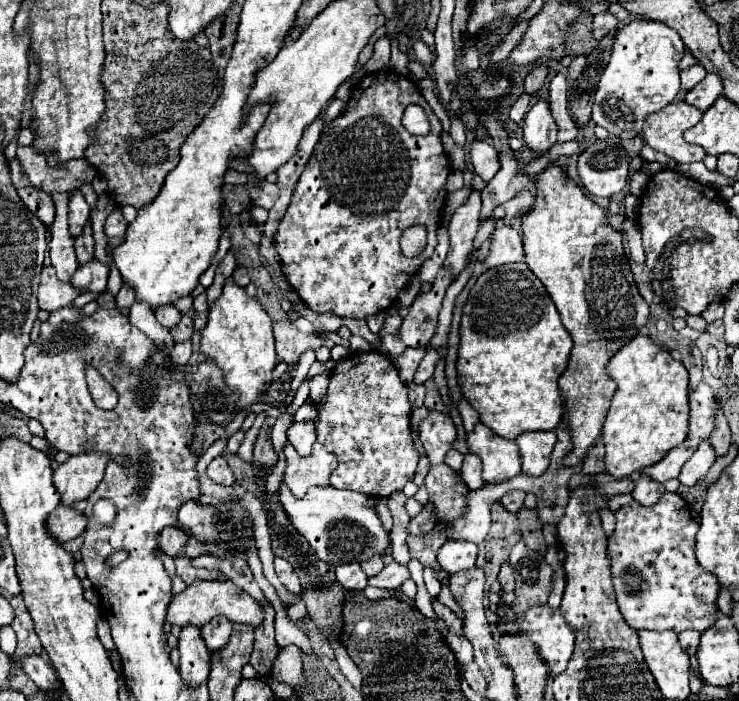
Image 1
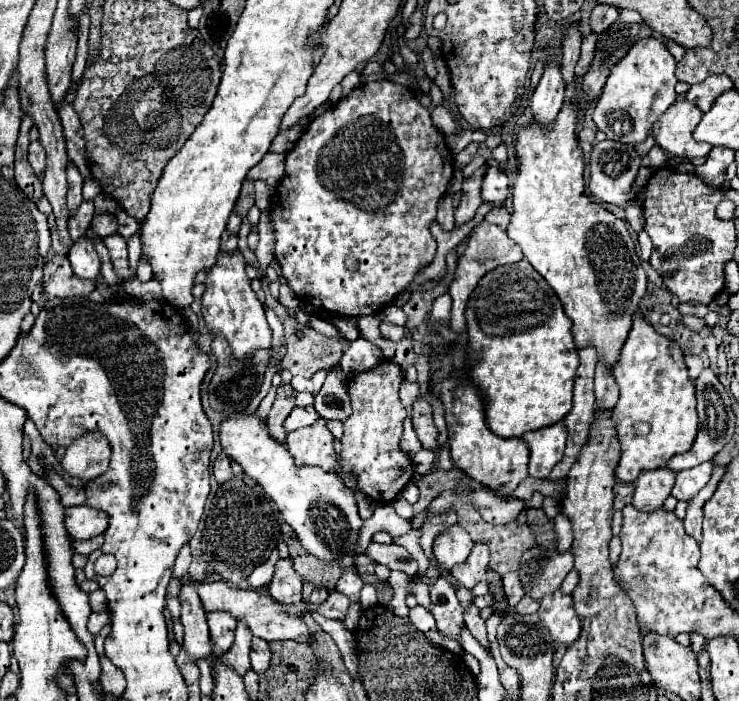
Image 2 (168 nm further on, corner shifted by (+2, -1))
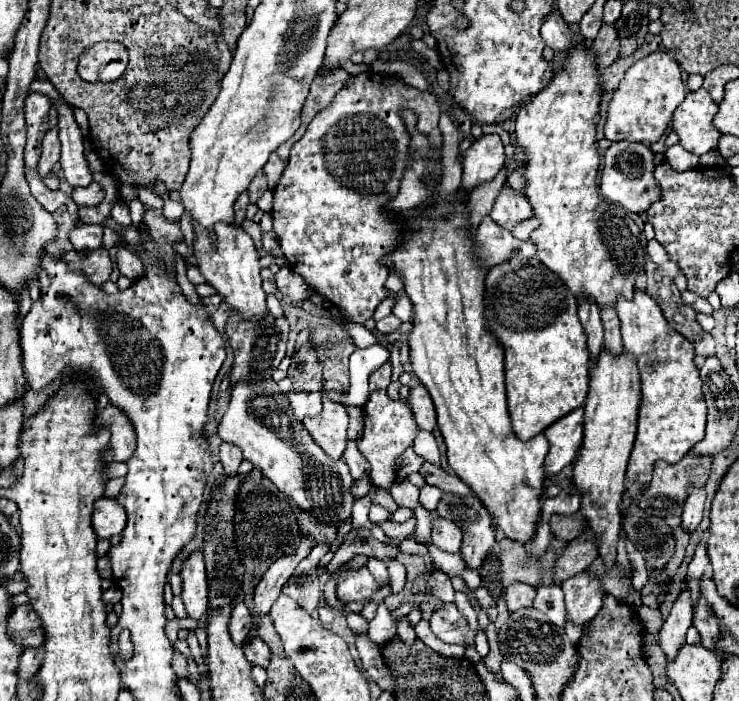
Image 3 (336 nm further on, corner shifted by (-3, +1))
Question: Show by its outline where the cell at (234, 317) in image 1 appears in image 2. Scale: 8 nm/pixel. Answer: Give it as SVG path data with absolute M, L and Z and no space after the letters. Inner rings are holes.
M240 252L234 254L218 254L218 264L210 268L208 278L204 282L206 290L202 296L202 316L206 328L212 336L222 336L232 348L232 356L236 360L248 360L256 350L270 350L272 346L272 328L266 322L264 304L256 298L250 288L250 278L244 272L246 260Z

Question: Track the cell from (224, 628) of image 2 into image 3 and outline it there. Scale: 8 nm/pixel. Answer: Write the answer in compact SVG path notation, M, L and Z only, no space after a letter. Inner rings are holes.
M239 600L235 604L235 610L233 610L233 616L231 616L231 638L237 646L241 646L247 638L249 638L249 632L253 628L253 618L251 618L251 612L249 608L245 606L243 600Z

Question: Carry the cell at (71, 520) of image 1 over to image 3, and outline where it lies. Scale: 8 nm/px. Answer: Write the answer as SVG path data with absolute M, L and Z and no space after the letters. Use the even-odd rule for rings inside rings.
M101 496L95 502L93 526L95 526L95 532L97 532L99 538L117 536L127 526L127 512L125 512L125 508L117 500Z

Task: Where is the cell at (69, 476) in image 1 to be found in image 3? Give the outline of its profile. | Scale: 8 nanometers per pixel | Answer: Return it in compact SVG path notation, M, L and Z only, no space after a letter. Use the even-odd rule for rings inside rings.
M107 404L99 412L97 422L107 426L111 432L111 448L109 448L109 452L105 452L103 458L107 462L127 462L137 446L135 430L133 430L133 424L127 418L127 414L121 408Z

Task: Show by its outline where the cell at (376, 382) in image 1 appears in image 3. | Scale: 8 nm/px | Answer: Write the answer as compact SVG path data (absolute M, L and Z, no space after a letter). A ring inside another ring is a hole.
M383 364L377 372L373 372L369 380L369 400L365 404L365 430L357 442L357 448L371 464L371 482L377 488L389 490L395 480L395 458L401 456L411 444L417 434L417 426L411 414L411 408L405 400L391 400L387 396L387 388L391 382L391 364Z

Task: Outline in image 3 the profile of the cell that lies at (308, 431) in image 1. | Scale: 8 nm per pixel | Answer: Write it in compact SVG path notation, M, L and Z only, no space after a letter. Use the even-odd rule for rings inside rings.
M289 390L289 400L295 416L303 420L305 416L315 416L321 412L321 392L297 392Z

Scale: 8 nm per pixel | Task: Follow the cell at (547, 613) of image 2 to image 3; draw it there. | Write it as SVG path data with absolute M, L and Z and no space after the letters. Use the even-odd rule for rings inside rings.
M581 572L561 584L565 592L565 606L569 620L573 624L587 624L591 622L603 606L603 590L599 578L589 572Z

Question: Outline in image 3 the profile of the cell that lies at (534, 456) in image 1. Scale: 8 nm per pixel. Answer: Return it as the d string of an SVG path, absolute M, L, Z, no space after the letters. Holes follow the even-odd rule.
M583 408L573 410L545 430L549 440L549 454L545 458L545 474L559 474L571 464L583 444Z

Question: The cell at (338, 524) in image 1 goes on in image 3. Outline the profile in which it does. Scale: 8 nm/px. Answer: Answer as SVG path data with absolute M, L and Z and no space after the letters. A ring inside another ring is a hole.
M275 380L237 382L231 386L229 404L219 420L217 434L221 440L237 444L243 450L245 460L253 462L255 468L261 468L283 494L319 522L339 528L341 522L351 516L353 496L349 486L353 484L353 478L349 466L343 460L329 458L319 444L315 444L303 422L293 416L289 398L279 390Z

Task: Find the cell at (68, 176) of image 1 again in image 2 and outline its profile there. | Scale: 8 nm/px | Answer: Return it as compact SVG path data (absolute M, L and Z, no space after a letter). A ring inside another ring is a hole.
M36 140L36 142L30 142L30 146L28 146L28 162L30 162L32 168L34 168L34 174L36 174L38 178L42 178L44 166L46 166L46 152L44 152L44 148L38 144L38 140Z

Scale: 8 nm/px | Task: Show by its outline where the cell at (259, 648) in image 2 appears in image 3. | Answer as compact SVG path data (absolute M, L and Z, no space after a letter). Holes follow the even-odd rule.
M251 636L251 638L243 644L243 652L245 652L247 660L249 660L253 666L261 666L261 668L267 668L267 666L269 666L271 652L269 652L269 646L267 646L259 636Z

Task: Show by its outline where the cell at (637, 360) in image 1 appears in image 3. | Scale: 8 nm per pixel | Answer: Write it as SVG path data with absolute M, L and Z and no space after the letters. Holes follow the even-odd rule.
M635 290L633 300L619 298L615 308L621 320L623 350L637 358L643 392L637 440L627 466L627 480L647 486L657 460L675 464L705 436L707 406L699 370L693 362L693 344L665 320L659 304L647 292Z

